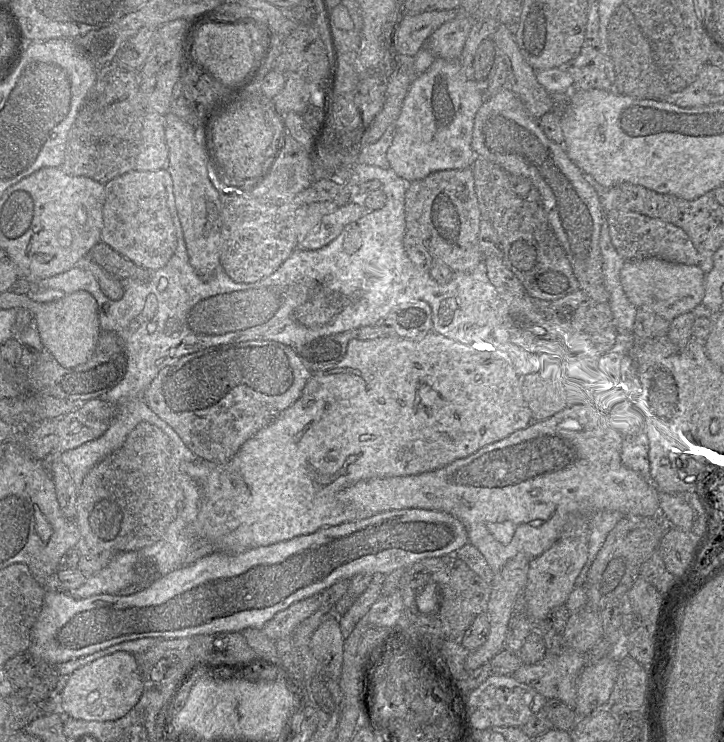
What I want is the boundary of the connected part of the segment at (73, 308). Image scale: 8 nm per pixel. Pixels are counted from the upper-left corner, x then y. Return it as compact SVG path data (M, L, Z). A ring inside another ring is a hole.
M77 291L47 303L32 301L34 325L45 349L65 368L85 363L94 352L101 327L96 299L86 291Z

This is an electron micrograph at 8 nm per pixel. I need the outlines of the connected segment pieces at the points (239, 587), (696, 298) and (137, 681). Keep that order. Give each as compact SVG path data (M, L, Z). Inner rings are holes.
M420 508L390 510L236 554L216 551L159 577L149 587L127 596L102 593L76 599L63 590L47 590L40 614L31 630L27 651L50 664L59 664L141 638L173 639L243 632L248 628L262 629L278 612L325 591L338 581L364 573L388 575L424 559L450 555L467 544L471 543L464 524L447 512Z
M656 257L627 260L620 278L629 301L639 309L648 309L671 323L702 303L705 295L705 273L699 266L669 262Z
M118 651L102 656L73 671L59 694L59 703L62 710L71 718L88 721L111 721L124 716L138 702L143 691L144 679L139 674L139 667L134 655Z

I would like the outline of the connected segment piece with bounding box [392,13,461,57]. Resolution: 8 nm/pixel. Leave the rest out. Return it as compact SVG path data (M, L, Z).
M461 13L407 15L393 43L396 57L415 57L428 46L433 33L460 17Z

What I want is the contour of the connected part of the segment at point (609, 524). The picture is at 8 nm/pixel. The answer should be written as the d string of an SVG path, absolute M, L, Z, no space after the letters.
M599 511L590 516L589 552L586 564L575 580L575 586L583 586L590 567L604 544L608 534L624 517L616 511Z

